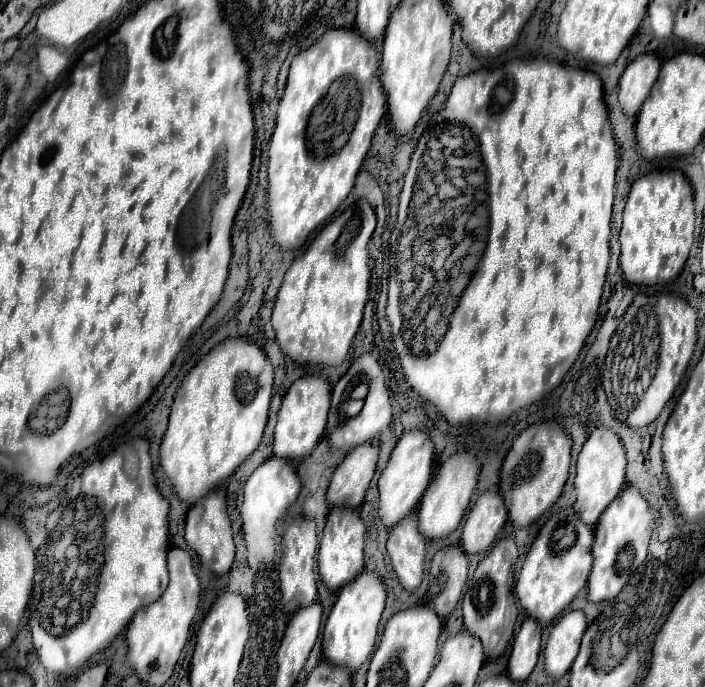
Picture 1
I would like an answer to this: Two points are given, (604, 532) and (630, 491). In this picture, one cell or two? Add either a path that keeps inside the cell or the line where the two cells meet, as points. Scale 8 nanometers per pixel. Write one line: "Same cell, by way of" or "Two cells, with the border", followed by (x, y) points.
Same cell, by way of (617, 515)

